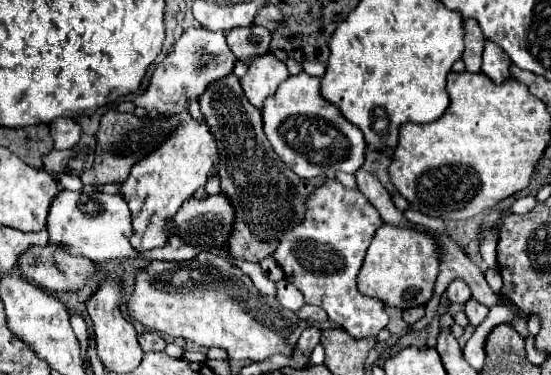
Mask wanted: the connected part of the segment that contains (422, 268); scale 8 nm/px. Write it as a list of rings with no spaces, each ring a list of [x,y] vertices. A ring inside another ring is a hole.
[[[381,225],[367,249],[363,269],[359,273],[359,293],[367,297],[379,297],[387,307],[409,309],[425,305],[433,297],[433,285],[439,273],[437,241],[413,231],[411,227]]]

